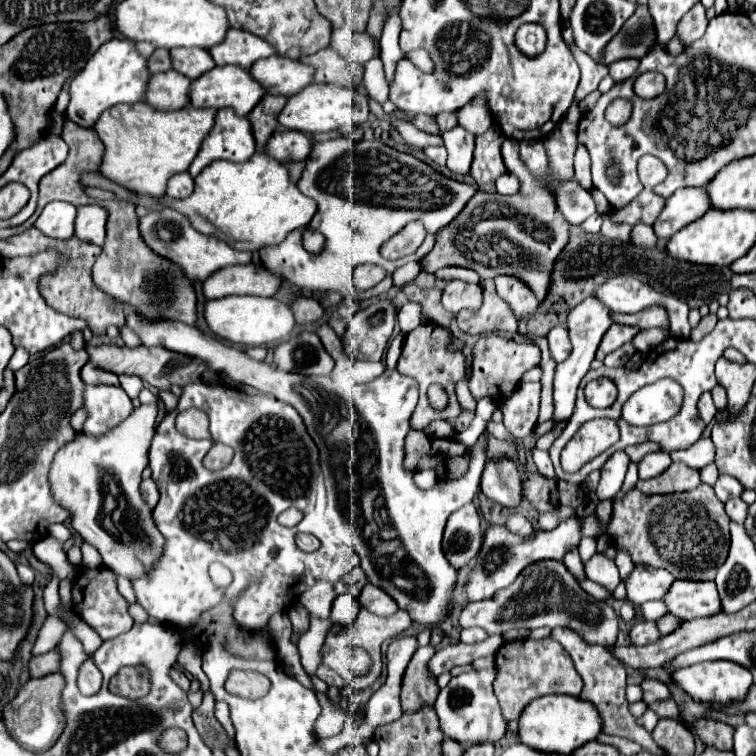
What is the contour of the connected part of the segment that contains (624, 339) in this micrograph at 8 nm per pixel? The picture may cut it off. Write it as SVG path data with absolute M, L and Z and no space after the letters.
M613 323L613 325L609 327L609 331L605 333L605 337L601 339L601 345L599 345L599 349L597 349L597 359L603 361L607 353L611 353L611 351L619 349L621 345L629 343L637 333L639 333L637 327L627 327L627 325Z

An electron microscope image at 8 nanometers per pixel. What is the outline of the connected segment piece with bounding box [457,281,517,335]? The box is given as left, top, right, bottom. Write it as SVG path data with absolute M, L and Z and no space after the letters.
M489 281L483 289L483 305L479 313L459 313L457 325L463 333L483 335L483 333L515 333L517 319L509 305L497 295L495 285Z

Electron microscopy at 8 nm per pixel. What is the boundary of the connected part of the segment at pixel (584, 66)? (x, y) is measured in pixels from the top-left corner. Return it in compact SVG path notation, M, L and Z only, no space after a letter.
M571 47L575 61L581 67L581 81L574 95L575 101L583 100L589 93L598 89L601 80L609 74L608 67L596 64L587 53Z

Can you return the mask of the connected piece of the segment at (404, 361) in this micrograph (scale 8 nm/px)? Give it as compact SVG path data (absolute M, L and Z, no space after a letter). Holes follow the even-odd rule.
M421 323L417 329L413 329L413 333L405 335L403 351L401 351L399 361L397 361L397 371L401 375L415 377L417 383L419 383L419 403L417 403L415 413L411 417L411 427L413 429L423 431L433 421L439 421L439 419L453 421L453 419L457 419L461 415L461 405L459 405L457 395L455 395L455 383L467 375L467 363L465 363L463 351L451 351L451 341L453 341L451 329L443 327L443 325L435 325L435 323ZM431 383L443 385L447 395L449 395L449 407L445 411L441 411L441 413L437 413L437 411L433 411L429 407L427 387Z

